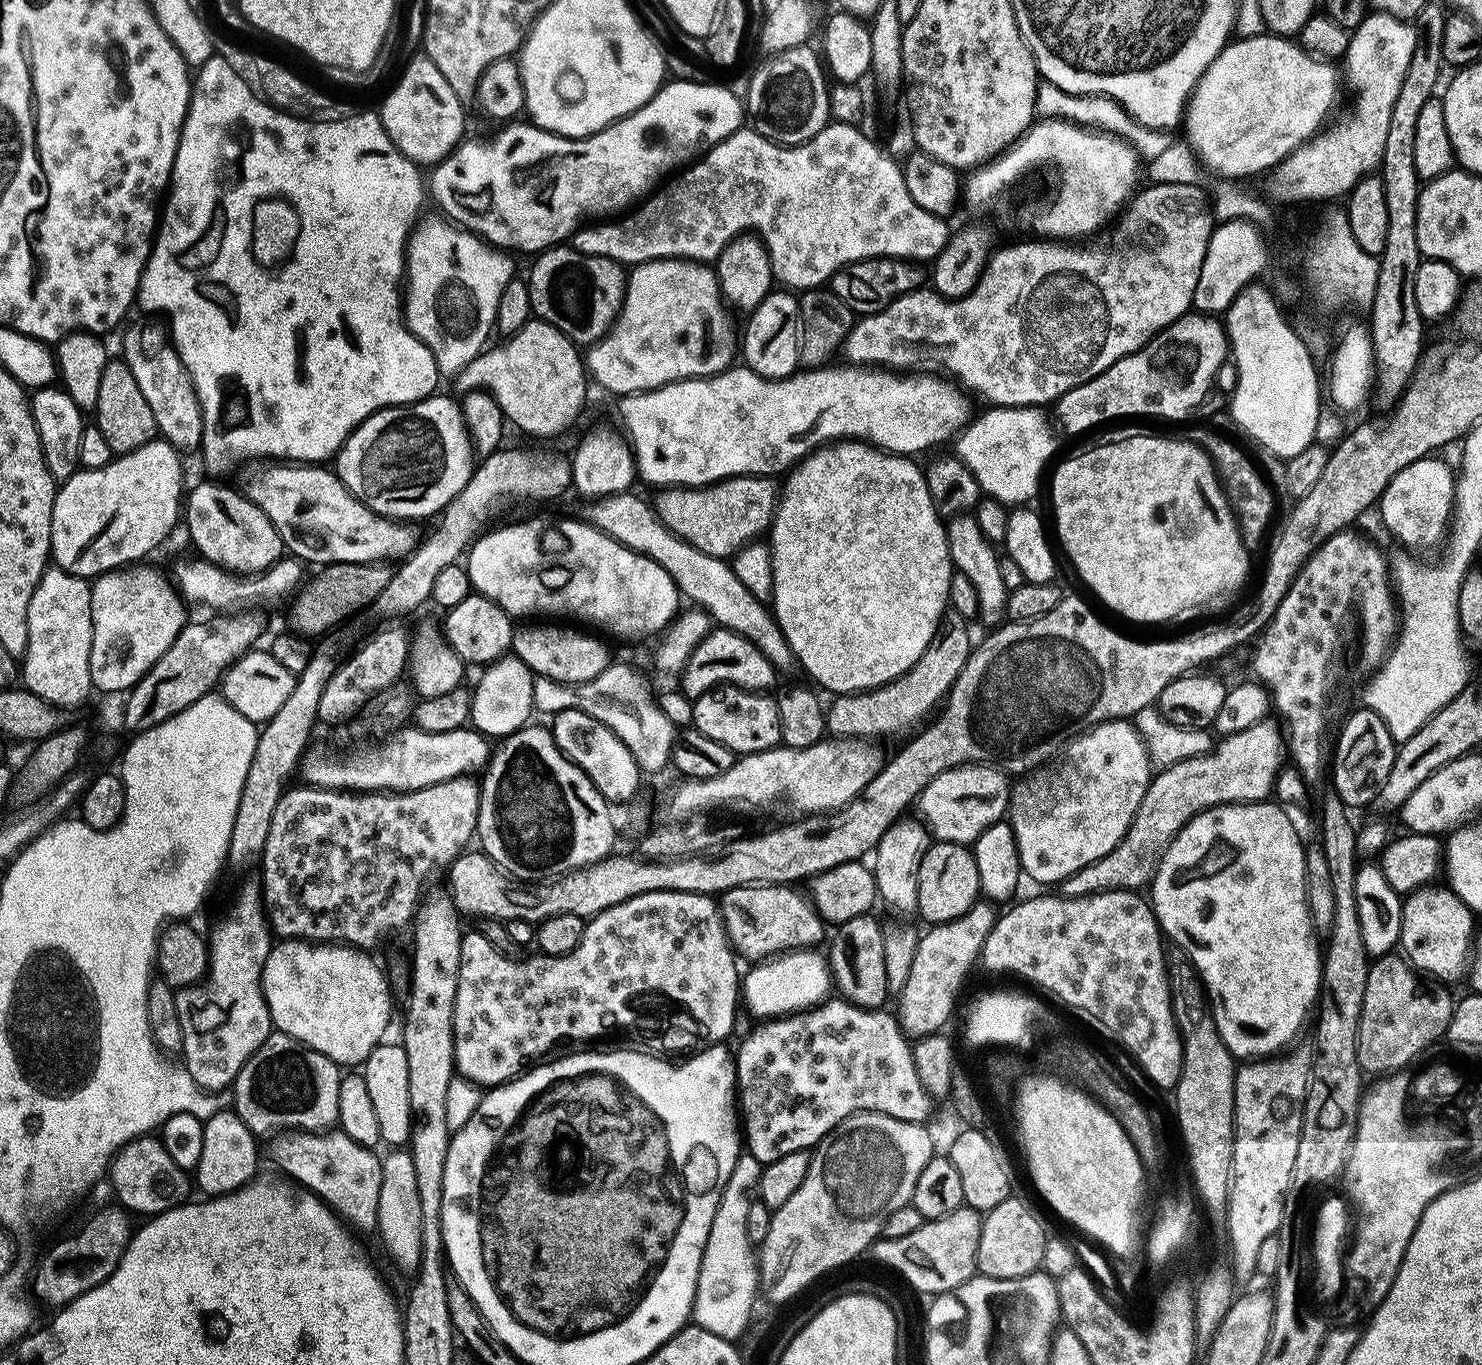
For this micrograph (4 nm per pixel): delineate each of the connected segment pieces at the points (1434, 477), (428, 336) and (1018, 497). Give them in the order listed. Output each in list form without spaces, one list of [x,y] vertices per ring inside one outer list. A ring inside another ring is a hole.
[[[1440,458],[1419,460],[1410,466],[1406,466],[1406,470],[1402,470],[1393,478],[1390,486],[1380,498],[1378,511],[1384,519],[1384,528],[1387,531],[1392,531],[1408,547],[1405,548],[1408,550],[1416,550],[1412,548],[1432,548],[1435,544],[1443,545],[1450,532],[1452,514],[1456,506],[1458,476],[1455,471],[1451,472],[1442,461],[1436,459]]]
[[[447,218],[421,219],[408,242],[406,269],[406,319],[408,329],[436,356],[441,377],[456,376],[479,361],[489,347],[488,339],[494,336],[499,303],[506,286],[514,279],[511,255],[484,243],[472,232],[452,223]]]
[[[992,408],[985,416],[977,415],[956,437],[954,454],[967,466],[970,474],[974,474],[985,497],[1005,506],[1033,503],[1031,500],[1040,492],[1040,483],[1043,480],[1045,483],[1050,465],[1057,459],[1057,429],[1044,414],[1039,408]]]

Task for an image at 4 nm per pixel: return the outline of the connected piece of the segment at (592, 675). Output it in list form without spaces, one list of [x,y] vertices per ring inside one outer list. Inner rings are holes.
[[[536,622],[533,628],[515,629],[512,652],[537,677],[553,680],[560,685],[579,686],[598,679],[614,663],[612,652],[599,640],[572,628],[555,628],[552,622]]]

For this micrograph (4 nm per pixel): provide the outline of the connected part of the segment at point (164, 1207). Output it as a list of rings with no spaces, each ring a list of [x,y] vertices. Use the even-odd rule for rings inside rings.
[[[152,1134],[131,1140],[116,1153],[110,1169],[111,1180],[112,1188],[121,1200],[117,1201],[129,1213],[137,1217],[144,1216],[143,1218],[155,1218],[189,1203],[191,1196],[188,1195],[191,1194],[192,1188],[194,1192],[189,1173],[184,1172],[182,1166],[178,1166],[178,1162],[170,1158],[170,1154],[166,1154],[164,1144]]]

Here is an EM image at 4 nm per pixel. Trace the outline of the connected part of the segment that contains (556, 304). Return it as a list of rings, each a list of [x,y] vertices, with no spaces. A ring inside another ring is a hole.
[[[557,246],[541,255],[527,277],[533,315],[566,333],[578,346],[590,348],[614,329],[628,292],[625,265],[594,258],[571,246]]]

